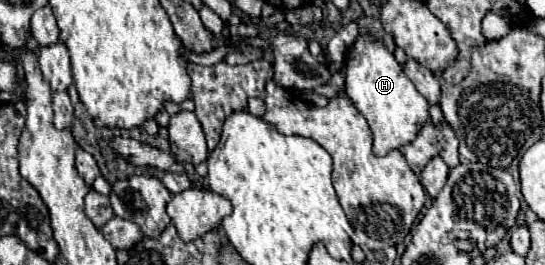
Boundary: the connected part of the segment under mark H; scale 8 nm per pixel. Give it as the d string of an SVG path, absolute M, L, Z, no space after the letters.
M359 34L345 64L345 94L365 116L373 132L373 152L385 156L389 150L409 144L429 120L429 102L417 92L403 66L373 34Z

